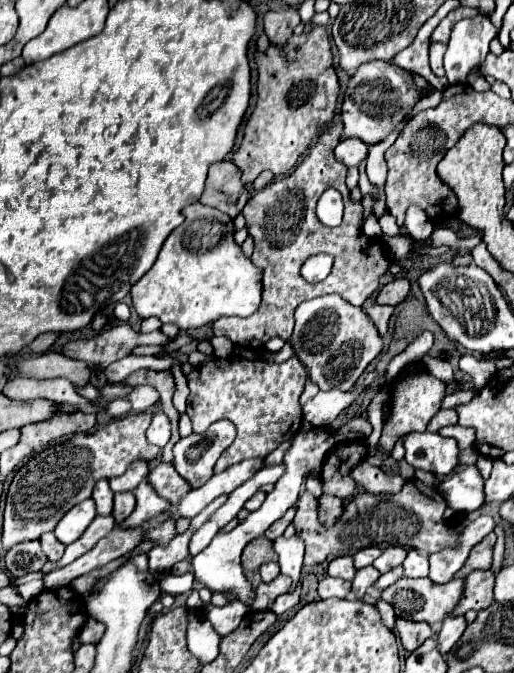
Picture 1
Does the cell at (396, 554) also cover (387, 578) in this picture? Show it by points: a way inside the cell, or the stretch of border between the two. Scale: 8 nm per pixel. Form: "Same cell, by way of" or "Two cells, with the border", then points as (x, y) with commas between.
Two cells, with the border (381, 573), (389, 572), (390, 570), (392, 570), (392, 568), (402, 565)

